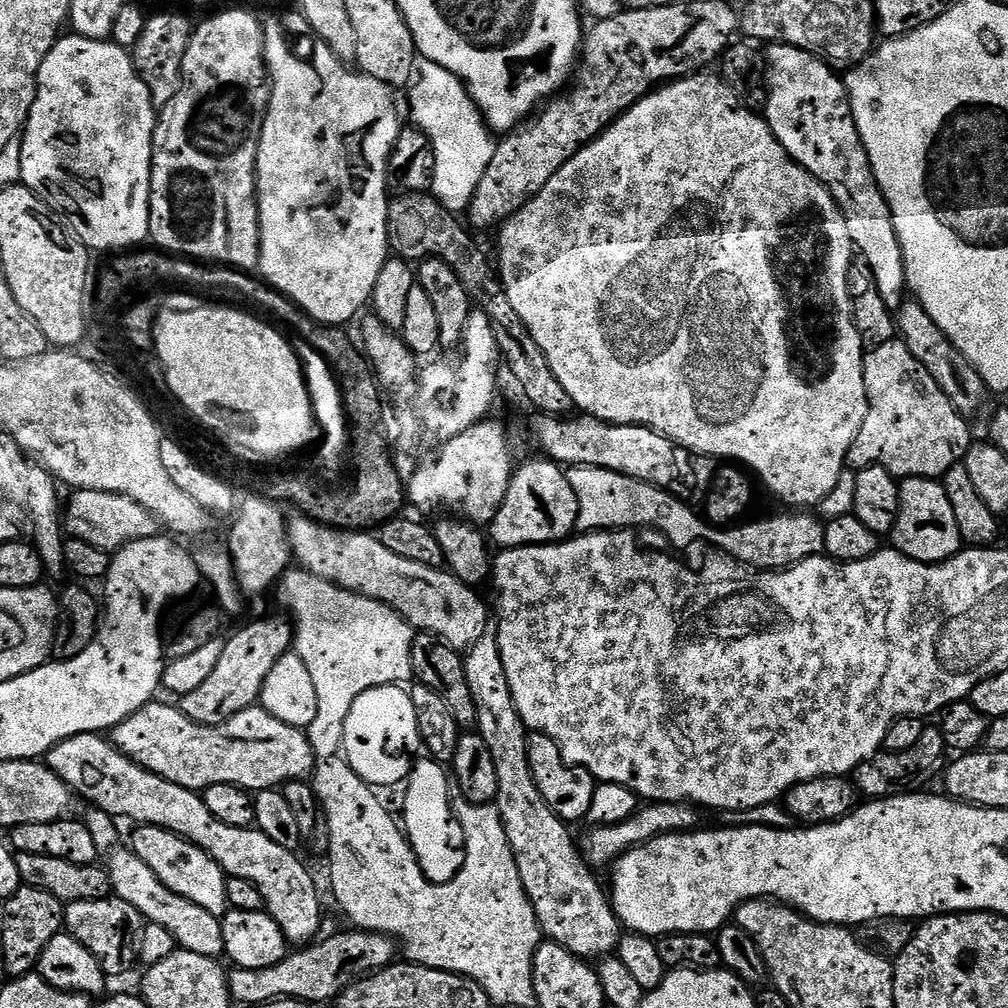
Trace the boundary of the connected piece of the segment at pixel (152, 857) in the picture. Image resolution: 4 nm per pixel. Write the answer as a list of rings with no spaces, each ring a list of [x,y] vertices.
[[[140,826],[135,829],[132,836],[130,850],[162,882],[162,886],[169,888],[174,894],[194,902],[194,906],[202,906],[202,910],[210,910],[210,914],[223,917],[229,911],[228,899],[226,898],[226,886],[224,885],[226,873],[224,869],[210,858],[198,846],[194,846],[189,840],[184,840],[178,834],[167,832],[161,828]]]

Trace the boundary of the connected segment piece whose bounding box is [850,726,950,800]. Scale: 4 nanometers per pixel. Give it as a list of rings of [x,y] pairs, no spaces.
[[[925,726],[922,730],[922,738],[918,738],[918,742],[914,746],[910,746],[910,750],[902,750],[901,752],[885,752],[883,750],[874,753],[868,760],[863,760],[856,771],[851,773],[850,779],[856,786],[857,793],[861,797],[871,798],[874,800],[885,800],[891,796],[909,796],[915,792],[924,792],[927,784],[932,779],[939,777],[945,771],[946,759],[944,755],[949,755],[950,749],[946,746],[946,742],[942,738],[939,727]]]

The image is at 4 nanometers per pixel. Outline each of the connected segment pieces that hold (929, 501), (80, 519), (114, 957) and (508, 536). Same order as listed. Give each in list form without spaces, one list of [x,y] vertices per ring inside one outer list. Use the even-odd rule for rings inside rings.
[[[913,476],[900,484],[898,522],[890,533],[890,540],[897,552],[923,564],[941,564],[961,551],[958,522],[954,518],[950,498],[946,498],[946,490],[939,479]]]
[[[82,488],[71,495],[72,505],[69,508],[67,505],[62,512],[62,527],[71,539],[90,542],[90,546],[98,546],[109,554],[115,554],[130,542],[157,535],[157,520],[145,508],[138,506],[138,502],[122,494]]]
[[[115,894],[86,902],[71,901],[64,909],[64,928],[67,935],[72,936],[99,962],[105,977],[124,976],[132,967],[137,967],[140,958],[140,935],[144,932],[146,921],[130,902],[126,902]]]
[[[547,458],[532,460],[515,469],[512,474],[512,481],[506,490],[506,498],[500,504],[496,516],[490,525],[490,540],[497,549],[525,548],[531,544],[559,544],[571,537],[577,531],[578,522],[578,494],[568,481],[567,471],[561,465],[552,463]]]

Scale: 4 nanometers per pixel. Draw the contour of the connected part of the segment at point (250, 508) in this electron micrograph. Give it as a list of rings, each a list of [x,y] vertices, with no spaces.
[[[259,494],[251,495],[239,501],[236,525],[228,536],[226,548],[231,555],[241,593],[260,596],[267,588],[275,589],[279,585],[280,577],[288,571],[294,557],[288,543],[286,519],[280,513],[281,505]]]

